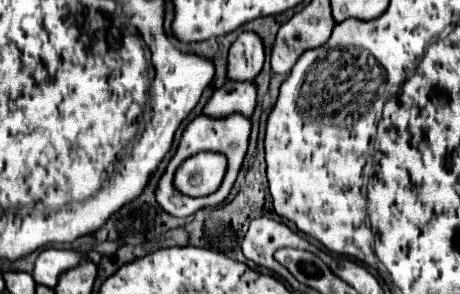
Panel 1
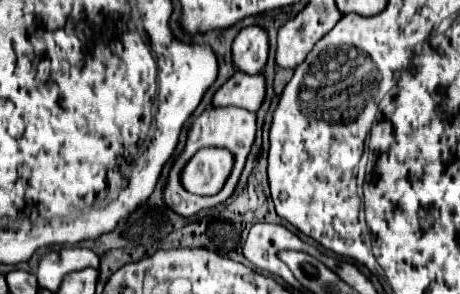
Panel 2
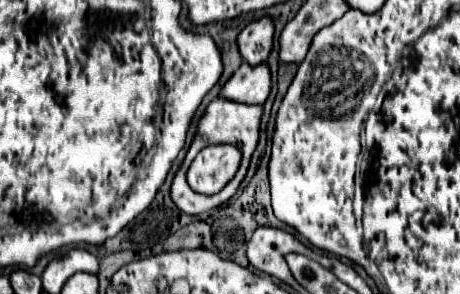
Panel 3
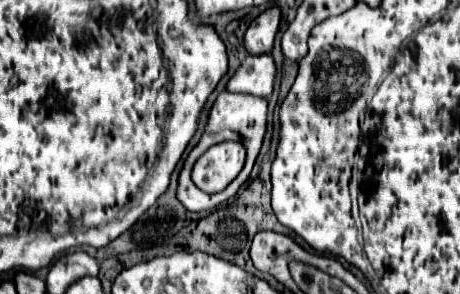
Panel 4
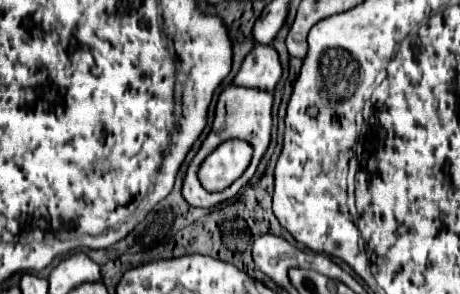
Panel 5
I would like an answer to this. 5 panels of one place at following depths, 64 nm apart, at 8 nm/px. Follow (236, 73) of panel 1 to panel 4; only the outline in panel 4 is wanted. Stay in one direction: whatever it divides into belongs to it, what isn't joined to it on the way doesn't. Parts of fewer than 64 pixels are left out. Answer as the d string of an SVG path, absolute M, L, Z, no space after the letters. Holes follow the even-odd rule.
M272 6L264 10L256 20L252 20L250 28L246 30L246 50L250 54L264 54L272 50L274 36L280 26L280 8Z

